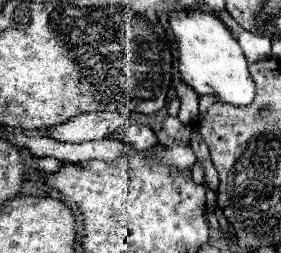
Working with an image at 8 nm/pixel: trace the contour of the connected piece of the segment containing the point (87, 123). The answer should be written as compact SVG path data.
M87 112L87 114L77 114L73 120L67 120L65 124L49 128L47 136L57 142L81 144L89 140L101 140L107 134L125 126L127 118L119 112Z

